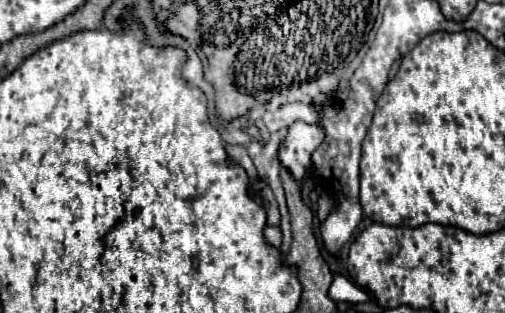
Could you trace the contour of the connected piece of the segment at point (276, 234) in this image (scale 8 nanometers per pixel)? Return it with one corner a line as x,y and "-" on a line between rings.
266,225
264,228
264,237
270,245
280,248
282,242
282,232
279,226

